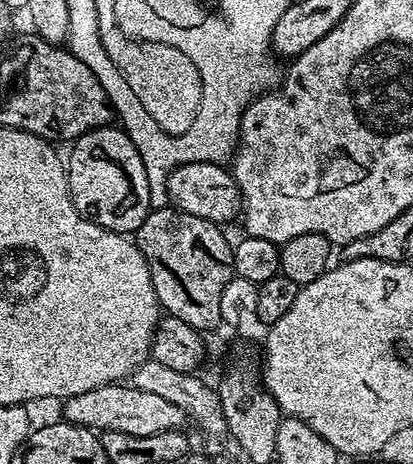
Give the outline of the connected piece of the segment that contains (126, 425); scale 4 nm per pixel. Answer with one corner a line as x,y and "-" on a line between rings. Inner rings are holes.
130,383
102,385
93,391
81,391
81,395
73,395
62,402
62,420
70,425
83,425
86,429
96,431
117,431
125,435
157,435
161,431
182,430
185,414
177,403
169,403
169,399
161,399
161,395
153,395
149,391
141,391

